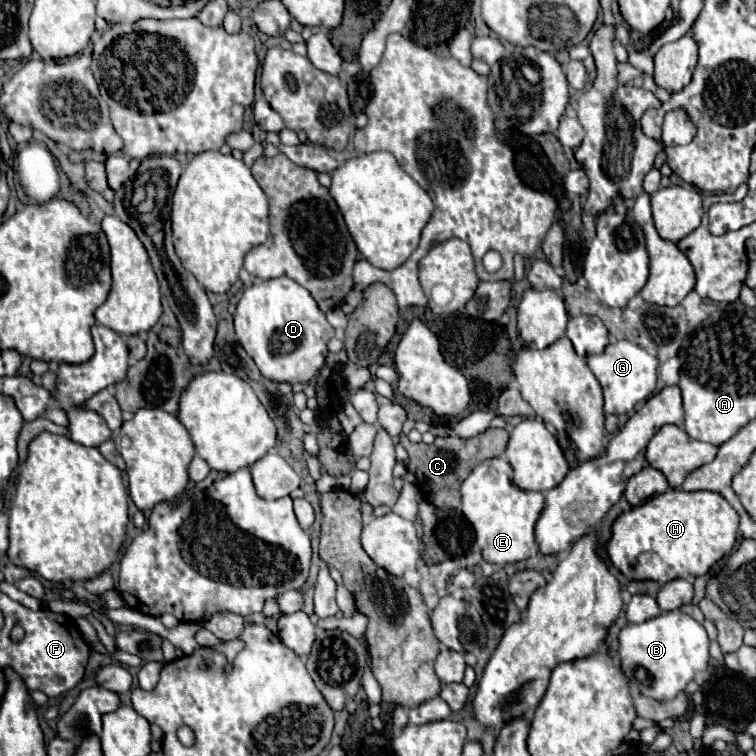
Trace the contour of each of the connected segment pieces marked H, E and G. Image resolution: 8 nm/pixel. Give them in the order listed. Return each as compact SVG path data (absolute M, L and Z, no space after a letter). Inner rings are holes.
M668 489L618 515L612 523L606 555L626 579L652 579L664 585L678 577L706 575L716 561L732 551L736 535L738 513L720 493Z
M494 457L494 459L482 461L480 465L476 465L472 469L468 479L462 483L462 513L472 523L476 541L482 547L482 557L488 563L506 565L506 563L516 563L516 561L528 559L530 555L538 553L538 545L534 539L534 525L542 511L544 511L544 493L524 491L524 489L516 487L512 483L512 467L508 465L508 461L504 457Z
M616 341L610 343L604 353L592 355L586 359L588 367L592 369L594 377L602 385L604 391L604 411L622 415L630 413L640 401L646 401L652 397L656 389L656 369L658 369L658 359L652 357L646 349L632 341Z

